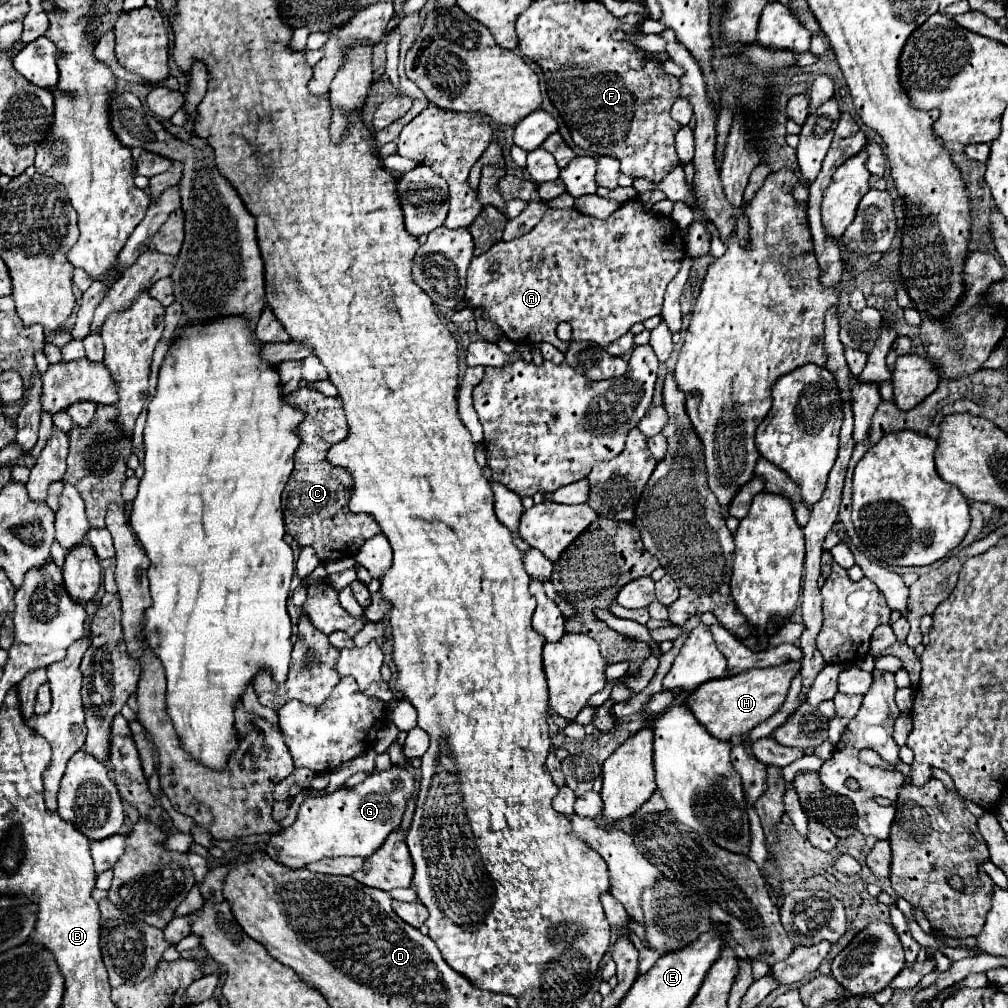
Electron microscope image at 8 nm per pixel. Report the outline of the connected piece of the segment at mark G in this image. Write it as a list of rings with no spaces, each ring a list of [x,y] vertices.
[[[392,766],[386,772],[368,776],[354,788],[338,788],[322,798],[304,798],[296,814],[296,822],[282,834],[270,836],[264,850],[272,860],[288,866],[290,870],[300,870],[324,856],[368,858],[368,854],[380,848],[386,836],[400,826],[406,802],[414,790],[412,784],[412,774],[406,768]]]

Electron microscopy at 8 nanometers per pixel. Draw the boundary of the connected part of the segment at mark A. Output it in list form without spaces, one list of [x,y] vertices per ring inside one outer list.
[[[638,198],[624,202],[606,220],[580,214],[576,208],[548,210],[528,234],[512,242],[500,240],[486,254],[472,260],[464,302],[472,308],[482,308],[484,318],[496,322],[506,338],[516,344],[534,346],[550,342],[560,352],[566,352],[568,342],[562,342],[556,336],[556,328],[560,322],[568,322],[572,326],[574,342],[588,340],[606,348],[636,322],[644,322],[650,316],[660,314],[664,290],[680,270],[684,248],[678,224],[664,214],[646,210]]]

